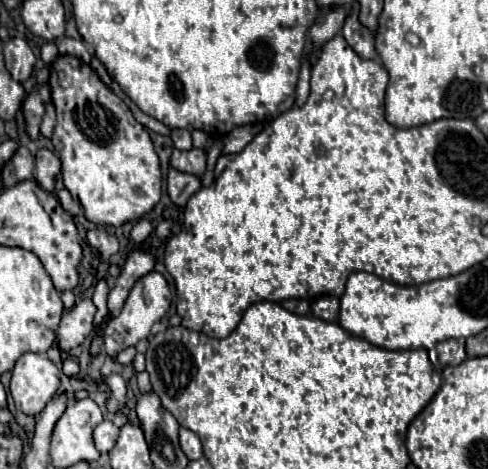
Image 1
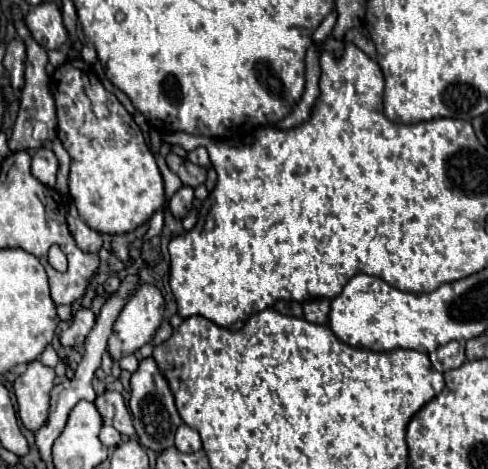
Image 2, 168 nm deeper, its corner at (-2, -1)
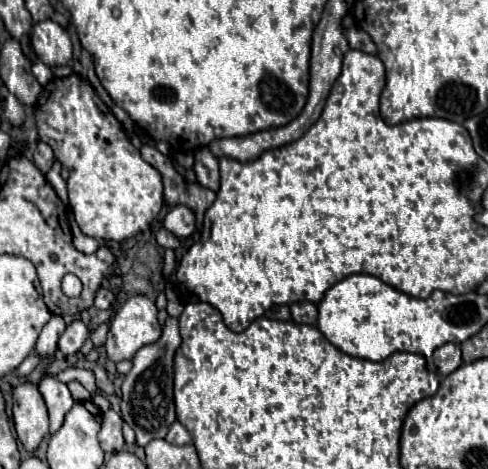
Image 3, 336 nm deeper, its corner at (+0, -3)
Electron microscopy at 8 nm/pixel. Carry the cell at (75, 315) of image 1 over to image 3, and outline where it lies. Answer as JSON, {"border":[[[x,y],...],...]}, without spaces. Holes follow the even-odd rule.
{"border":[[[75,319],[59,339],[59,351],[65,355],[75,355],[89,337],[89,329],[81,319]]]}

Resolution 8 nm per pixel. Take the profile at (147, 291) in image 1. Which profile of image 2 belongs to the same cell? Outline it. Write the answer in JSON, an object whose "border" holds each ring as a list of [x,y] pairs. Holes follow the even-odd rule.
{"border":[[[141,285],[119,313],[109,337],[109,355],[121,359],[149,343],[161,325],[165,299],[155,285]]]}

